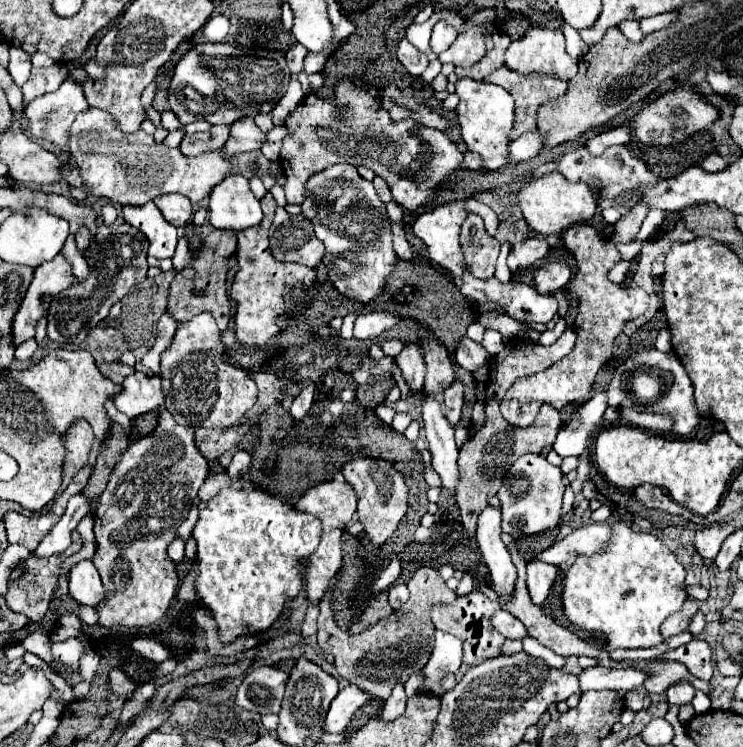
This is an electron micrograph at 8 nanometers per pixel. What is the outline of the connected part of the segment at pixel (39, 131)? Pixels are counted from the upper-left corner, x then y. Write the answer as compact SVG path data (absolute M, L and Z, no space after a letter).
M66 79L60 89L56 89L54 93L48 93L48 95L40 95L38 99L34 99L32 103L26 105L24 109L24 117L28 121L28 129L34 137L40 137L56 147L60 147L60 153L56 153L56 159L60 161L60 169L66 169L68 167L68 161L70 161L70 151L68 151L68 131L76 119L78 113L86 111L88 109L88 103L84 99L84 93L82 93L82 87L74 81L74 79Z

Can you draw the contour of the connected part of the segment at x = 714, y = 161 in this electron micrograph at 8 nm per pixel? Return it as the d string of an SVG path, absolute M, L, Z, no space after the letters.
M712 153L712 155L708 155L708 157L702 161L702 167L704 167L706 171L720 171L720 169L726 167L726 163L724 163L724 159L722 159L718 153Z

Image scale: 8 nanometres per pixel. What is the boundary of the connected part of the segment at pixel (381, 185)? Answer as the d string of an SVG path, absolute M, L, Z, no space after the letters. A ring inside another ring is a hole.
M375 176L372 183L374 183L374 189L376 189L378 197L380 197L385 204L390 203L390 201L392 201L392 193L390 193L386 181L384 181L382 177Z

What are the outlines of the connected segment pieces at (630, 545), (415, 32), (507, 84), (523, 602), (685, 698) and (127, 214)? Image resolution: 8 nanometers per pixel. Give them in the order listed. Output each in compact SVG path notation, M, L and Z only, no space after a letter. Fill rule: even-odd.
M624 521L610 523L612 535L604 551L598 551L596 555L580 555L572 567L566 571L566 577L562 581L562 599L564 599L564 611L572 625L586 631L602 631L608 639L608 643L618 649L638 649L638 647L656 647L664 643L660 635L662 621L678 611L682 603L686 601L686 593L680 589L686 577L686 571L682 563L674 557L674 553L652 533L634 531Z
M428 19L426 23L412 23L405 31L405 38L421 52L428 49L428 41L430 41L430 31L432 31L432 19Z
M498 67L492 71L484 83L496 83L508 89L516 99L516 117L514 129L510 131L510 141L520 137L526 131L534 131L536 125L536 111L538 107L548 101L550 97L562 95L566 89L566 81L556 77L542 77L542 75L516 75L516 71L508 71L508 67Z
M512 541L512 543L508 545L508 551L510 551L510 555L512 555L512 561L514 561L516 569L518 569L518 579L516 579L516 591L514 591L512 599L508 599L508 603L504 603L504 605L500 603L500 607L504 607L504 609L506 609L508 613L512 613L514 617L518 617L518 619L524 623L524 627L528 629L528 635L532 635L532 637L538 639L544 647L552 649L554 653L558 653L558 655L562 655L562 657L566 657L566 655L576 655L576 657L586 655L586 657L594 657L600 665L606 665L606 667L628 667L628 665L630 665L630 667L648 667L648 671L652 671L652 661L614 661L614 659L610 659L610 655L608 655L604 649L598 649L598 647L590 645L588 641L580 639L576 633L572 633L570 629L562 627L556 619L552 619L552 617L544 611L544 607L532 603L532 599L530 599L530 595L528 595L528 589L526 589L526 559L524 559L524 555L518 551L516 541Z
M674 683L674 687L668 687L666 697L668 697L670 705L690 703L694 697L694 687L692 687L692 683Z
M148 201L146 205L140 207L132 207L132 205L124 205L122 209L122 217L128 225L136 227L138 231L142 231L148 241L150 241L150 249L148 255L156 257L156 259L166 259L174 255L178 237L176 237L176 227L172 227L162 213L158 211L158 207Z

